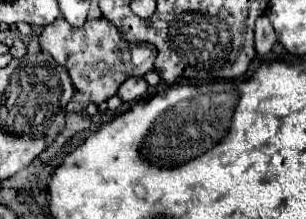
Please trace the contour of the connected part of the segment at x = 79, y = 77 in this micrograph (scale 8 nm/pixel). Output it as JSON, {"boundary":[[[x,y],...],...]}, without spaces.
{"boundary":[[[64,18],[48,24],[40,34],[40,50],[50,54],[64,66],[72,78],[74,96],[66,106],[66,112],[82,112],[88,104],[102,104],[112,98],[118,86],[130,76],[144,76],[154,68],[154,48],[148,44],[124,44],[118,36],[118,28],[106,18],[88,20],[82,28],[70,26]]]}

